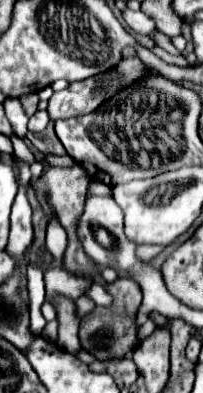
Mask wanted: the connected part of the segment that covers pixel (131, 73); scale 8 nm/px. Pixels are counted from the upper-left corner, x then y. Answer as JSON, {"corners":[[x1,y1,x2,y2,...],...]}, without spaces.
{"corners":[[138,56,122,58,122,64,118,64,116,68,112,68,112,70,104,72,104,74,98,74,98,76,82,80,82,82,72,82,70,88,66,88,62,92,54,92,52,98,48,100,48,116,50,116,50,120,60,120,60,118,74,118,74,116,88,114,88,112,96,110,104,100,108,100,110,96,120,92,122,88,126,88,132,82,140,80,146,72,148,70,146,70,146,66,142,64,142,60]]}

